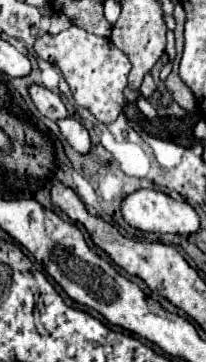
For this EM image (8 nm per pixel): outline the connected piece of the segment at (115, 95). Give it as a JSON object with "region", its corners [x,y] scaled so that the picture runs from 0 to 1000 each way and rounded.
{"region":[[[340,72],[330,83],[252,99],[252,94],[204,94],[165,116],[165,144],[291,188],[311,204],[350,265],[379,293],[427,298],[485,337],[524,343],[553,337],[563,320],[583,315],[602,293],[602,243],[621,232],[621,199],[631,199],[631,166],[621,155],[544,127],[524,105],[456,99],[379,72]]]}

